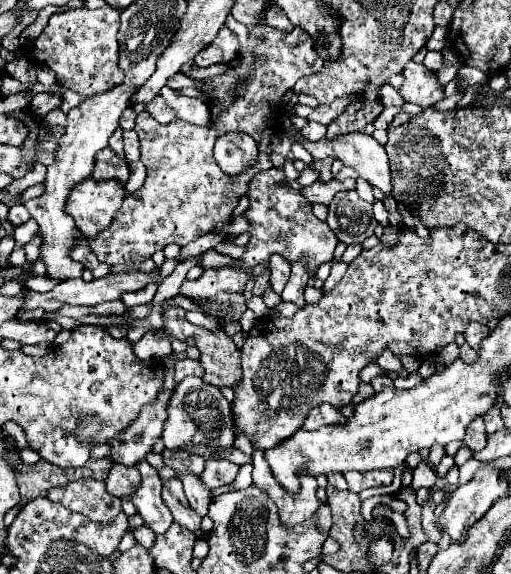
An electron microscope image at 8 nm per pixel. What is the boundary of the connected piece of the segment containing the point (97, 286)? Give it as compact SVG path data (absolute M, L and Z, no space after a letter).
M156 268L152 274L144 274L144 272L118 272L118 274L110 274L110 276L104 276L100 280L92 280L92 282L84 282L82 278L74 278L74 280L66 280L66 282L60 282L54 290L46 292L46 294L40 294L40 292L28 292L26 294L26 304L24 304L24 310L36 310L36 308L44 308L46 312L52 312L52 310L58 310L60 306L64 304L86 304L86 306L94 306L94 304L100 304L100 302L110 302L110 300L118 300L124 292L134 292L134 290L140 290L144 284L150 284L158 278L158 272L160 268Z

